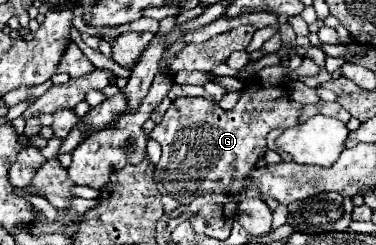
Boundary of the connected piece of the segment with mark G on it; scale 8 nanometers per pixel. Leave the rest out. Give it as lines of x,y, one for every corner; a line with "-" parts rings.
246,86
242,92
242,98
232,110
222,110
218,104
212,104
204,98
178,98
170,104
166,110
160,126
156,126
150,134
150,138
158,140
162,146
162,158
156,164
154,172
154,182
158,186
158,192
162,194
162,204
164,212
172,212
178,206
184,206
192,202
196,196
204,194
224,194
224,192
236,192
242,184
244,178
256,168
256,162
260,160
260,154
264,158
266,152
266,134
274,128
288,128
298,124
302,104
294,102
286,88
274,86
274,88
264,88
264,86

